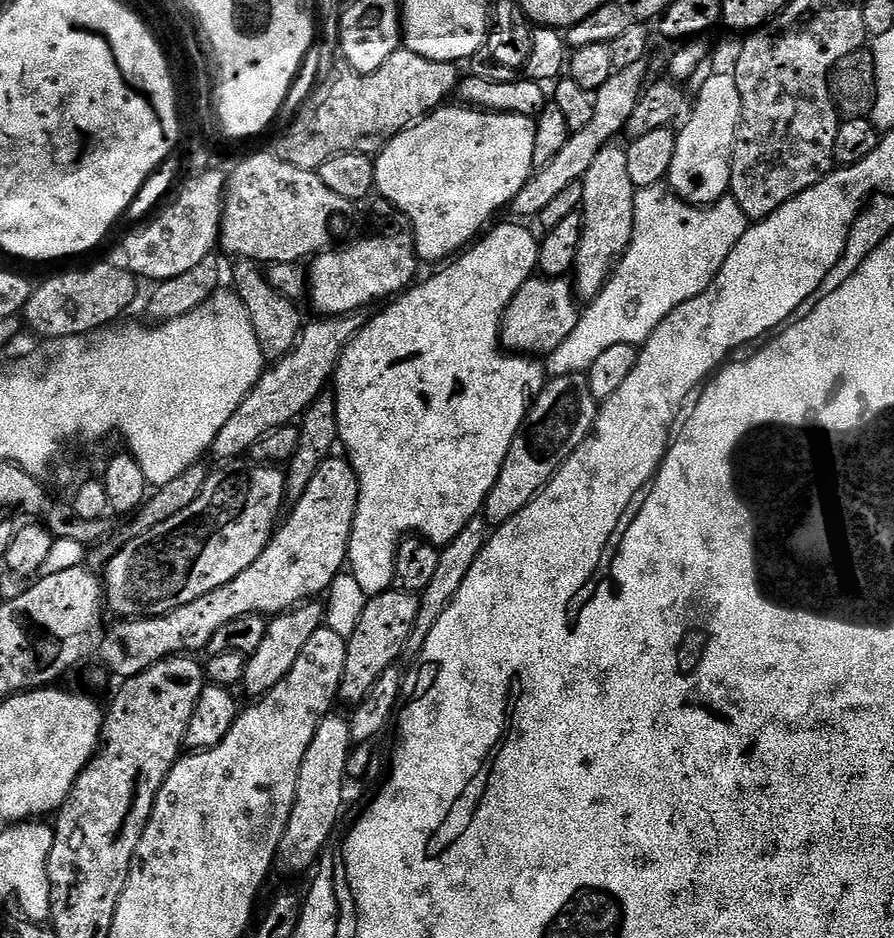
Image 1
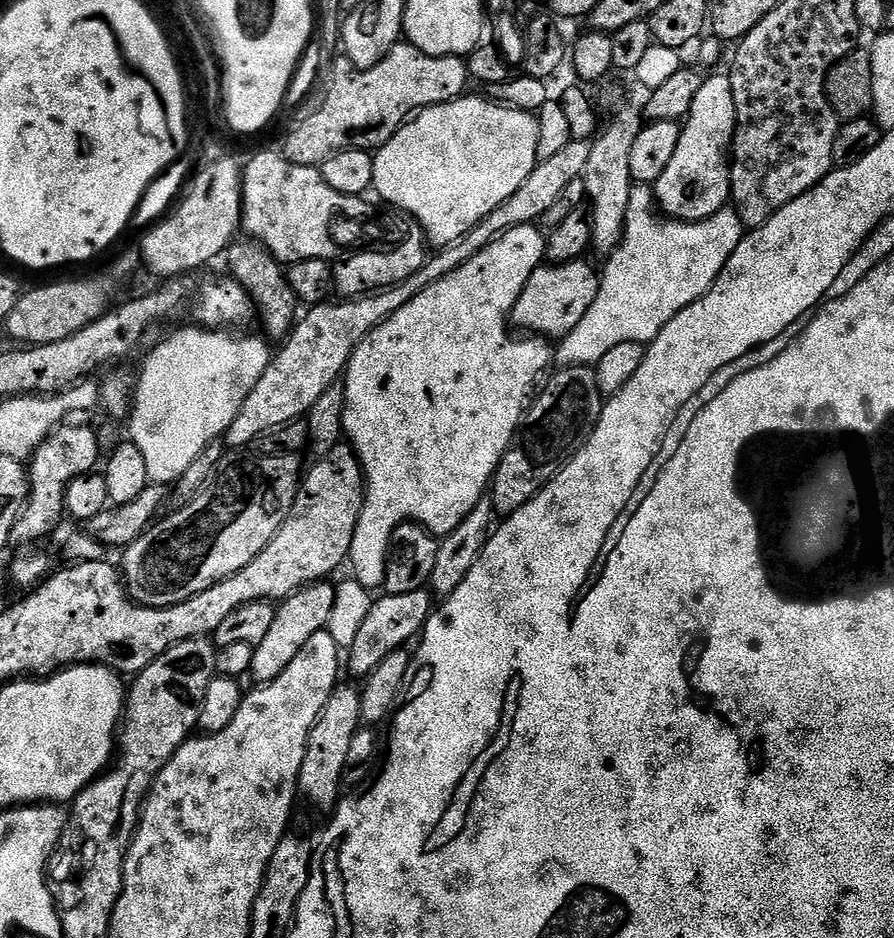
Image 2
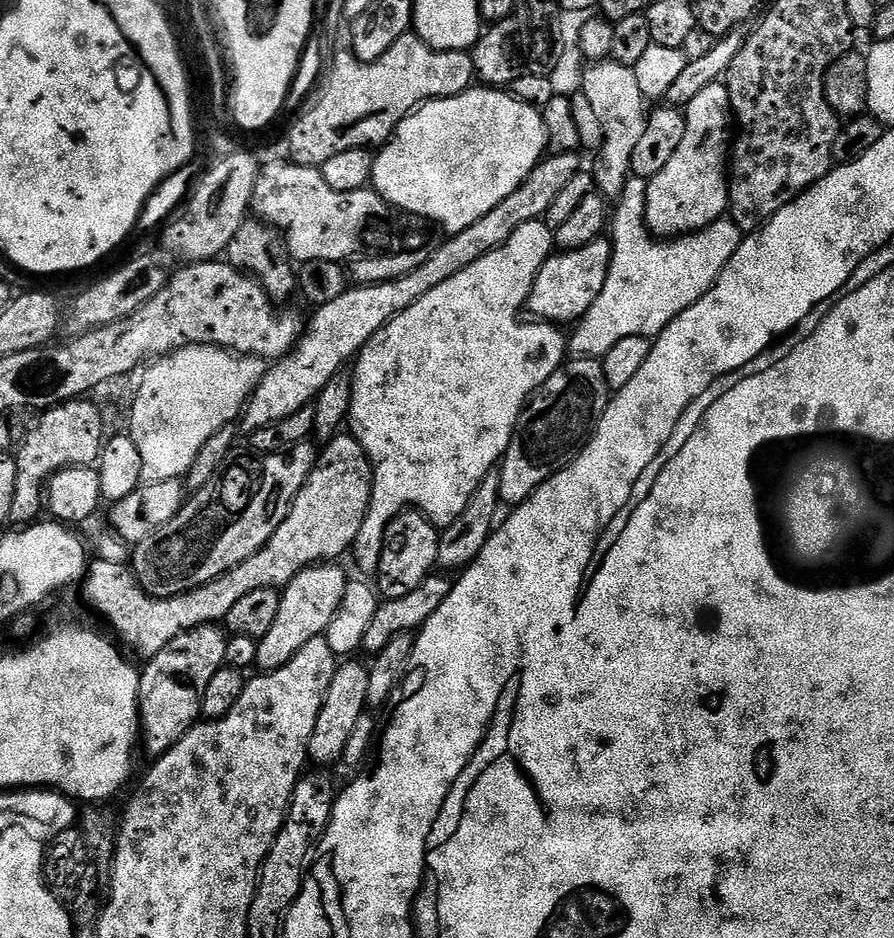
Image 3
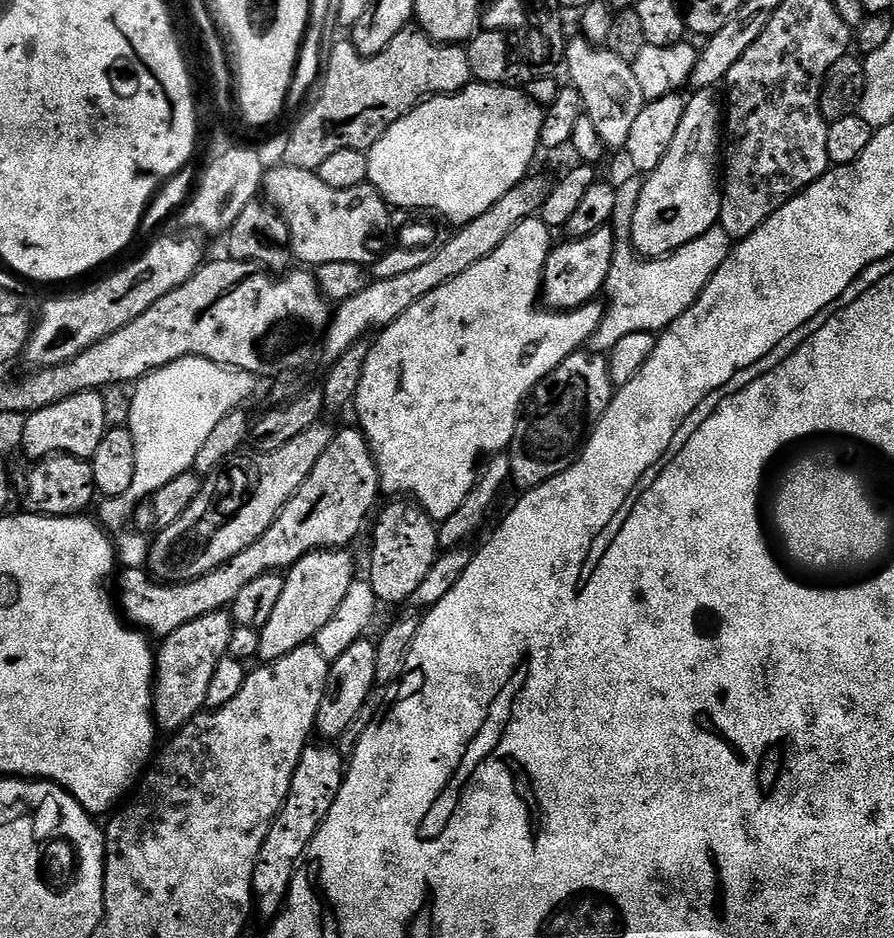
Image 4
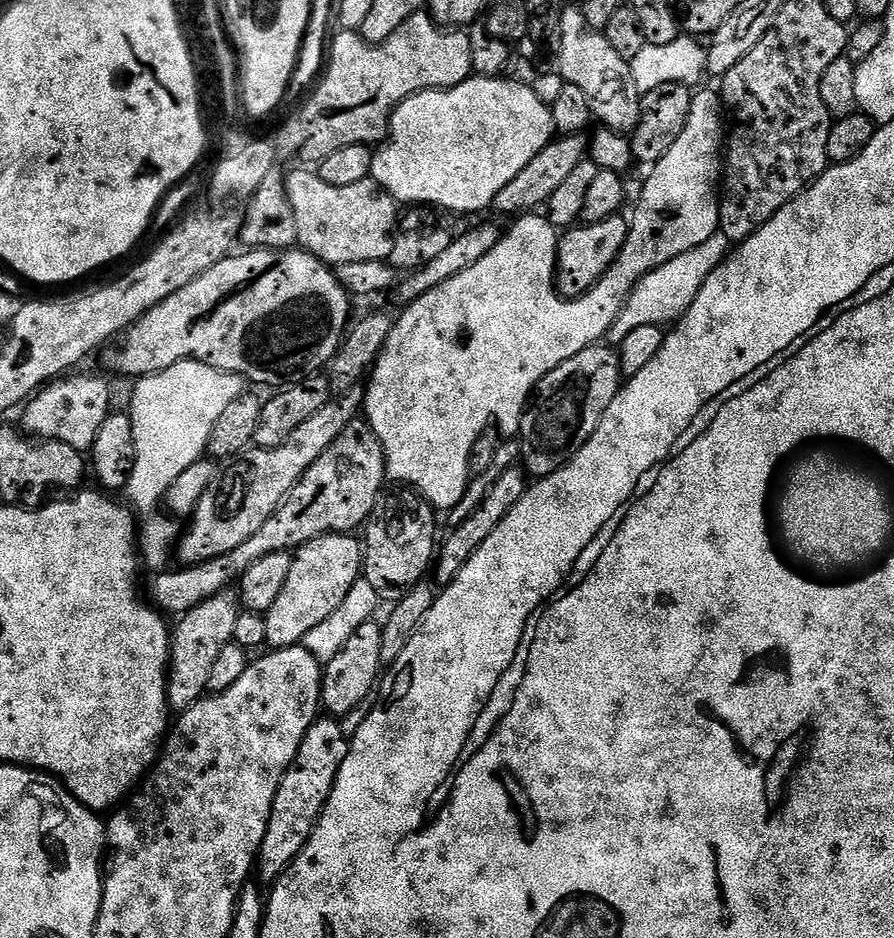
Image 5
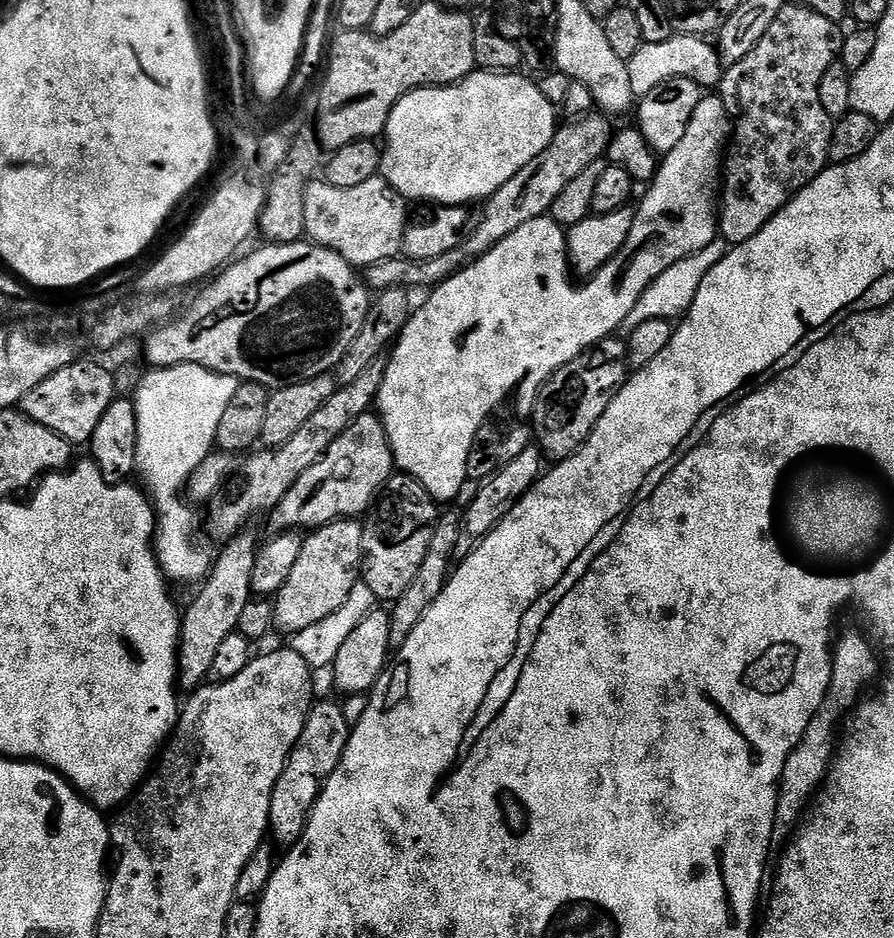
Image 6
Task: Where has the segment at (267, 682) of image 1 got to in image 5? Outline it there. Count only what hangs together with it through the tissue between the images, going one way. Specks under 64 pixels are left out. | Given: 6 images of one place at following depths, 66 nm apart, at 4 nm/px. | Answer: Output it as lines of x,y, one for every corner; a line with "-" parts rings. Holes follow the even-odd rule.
327,532
295,549
286,586
282,586
282,594
278,594
274,606
263,613
267,647
275,650
303,645
306,634
310,634
314,626
326,622
326,618
330,618
330,614
334,614
334,610
346,602
350,586
361,579
363,563
361,541
352,534

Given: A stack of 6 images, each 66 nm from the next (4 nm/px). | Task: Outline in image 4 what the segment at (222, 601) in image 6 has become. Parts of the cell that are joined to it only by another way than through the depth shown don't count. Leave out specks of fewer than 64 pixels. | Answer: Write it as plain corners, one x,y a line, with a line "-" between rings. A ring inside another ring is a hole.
227,611
211,612
202,618
194,618
194,622
186,622
186,626
174,630
174,634
163,637
161,644
164,645
154,656
156,671
152,693
154,719
161,733
177,733
205,711
210,678
218,662
228,655
233,627
232,617

